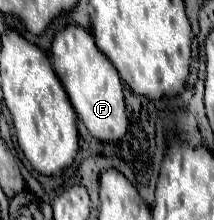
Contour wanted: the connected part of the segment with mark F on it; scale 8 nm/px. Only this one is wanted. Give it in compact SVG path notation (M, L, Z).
M68 24L60 32L56 32L52 40L52 64L68 92L68 98L86 124L90 134L102 142L116 142L126 134L128 120L126 120L126 104L124 104L124 86L112 62L98 50L92 34L78 26Z

